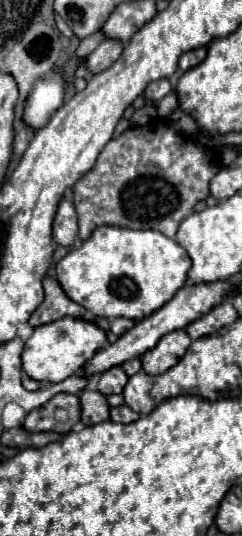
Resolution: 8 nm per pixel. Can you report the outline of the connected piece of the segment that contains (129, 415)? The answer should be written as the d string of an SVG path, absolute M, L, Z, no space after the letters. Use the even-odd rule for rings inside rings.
M117 406L117 408L111 408L111 420L113 422L121 422L121 424L129 424L133 420L137 420L139 416L129 408L129 406Z

